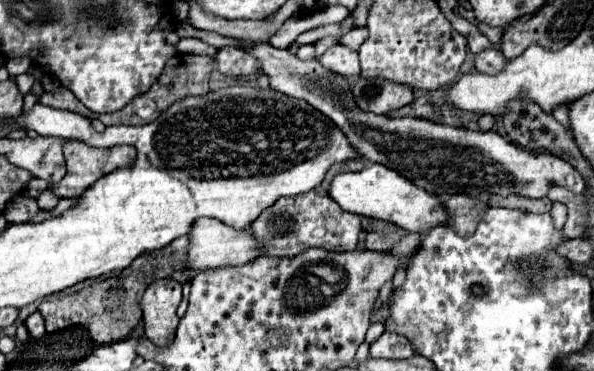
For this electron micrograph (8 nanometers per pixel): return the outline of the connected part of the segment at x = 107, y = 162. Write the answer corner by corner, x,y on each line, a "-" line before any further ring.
70,140
64,144
64,156
66,156
66,166
68,172
66,176
52,186
52,190
60,196
60,198
76,198
82,196
84,190
88,190
94,182
98,182
100,178
104,178
106,174
120,170
120,168
130,168
134,164
136,158
136,150
132,146
112,146
112,148
94,148
88,146
84,142
78,140

